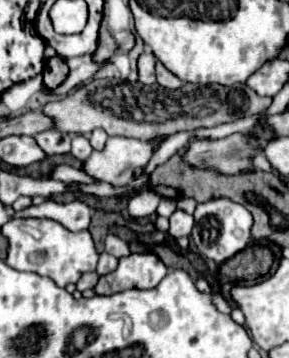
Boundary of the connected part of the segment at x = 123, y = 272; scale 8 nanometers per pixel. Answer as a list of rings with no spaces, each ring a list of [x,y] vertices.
[[[131,254],[119,260],[115,272],[109,272],[99,278],[95,292],[99,296],[117,294],[121,290],[151,290],[167,274],[165,264],[155,254]]]

